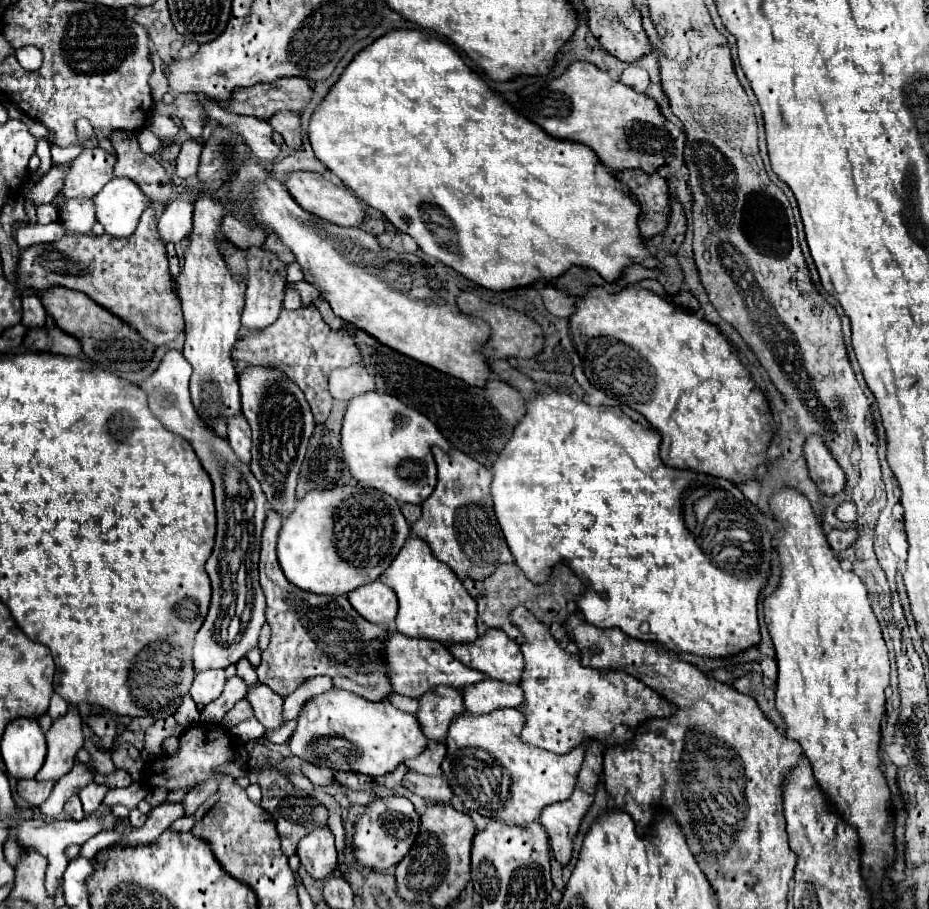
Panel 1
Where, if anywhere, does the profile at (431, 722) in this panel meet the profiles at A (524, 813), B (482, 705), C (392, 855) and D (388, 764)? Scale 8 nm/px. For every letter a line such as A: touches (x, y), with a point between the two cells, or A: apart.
A: touches (449, 724)
B: touches (463, 701)
C: apart
D: touches (421, 728)

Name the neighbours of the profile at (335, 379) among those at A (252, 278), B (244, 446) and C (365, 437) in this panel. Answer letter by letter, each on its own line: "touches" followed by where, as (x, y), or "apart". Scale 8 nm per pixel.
A: apart
B: apart
C: touches (361, 394)

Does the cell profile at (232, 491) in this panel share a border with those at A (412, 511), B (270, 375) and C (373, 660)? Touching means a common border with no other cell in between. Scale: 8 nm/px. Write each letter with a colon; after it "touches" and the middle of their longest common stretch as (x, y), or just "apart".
A: apart
B: touches (259, 484)
C: touches (257, 567)

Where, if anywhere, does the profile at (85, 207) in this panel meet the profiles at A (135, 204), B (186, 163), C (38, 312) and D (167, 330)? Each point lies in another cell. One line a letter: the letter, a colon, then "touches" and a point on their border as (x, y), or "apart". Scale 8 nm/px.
A: touches (95, 208)
B: apart
C: apart
D: touches (78, 233)

